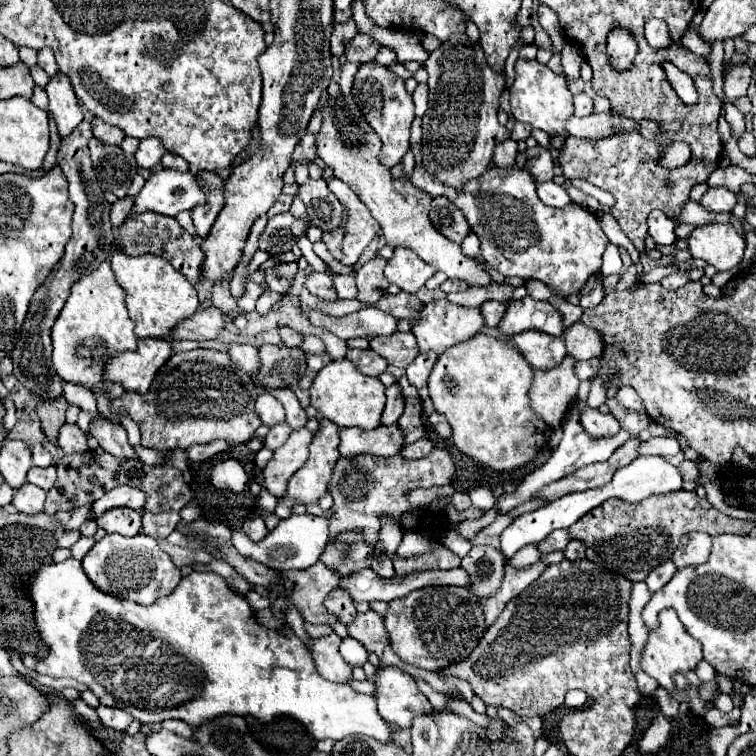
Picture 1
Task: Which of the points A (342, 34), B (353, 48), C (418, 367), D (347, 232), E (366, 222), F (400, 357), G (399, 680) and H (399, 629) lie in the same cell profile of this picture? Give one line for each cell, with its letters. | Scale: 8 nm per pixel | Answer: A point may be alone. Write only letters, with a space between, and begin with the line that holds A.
A
B
C
D E
F
G
H

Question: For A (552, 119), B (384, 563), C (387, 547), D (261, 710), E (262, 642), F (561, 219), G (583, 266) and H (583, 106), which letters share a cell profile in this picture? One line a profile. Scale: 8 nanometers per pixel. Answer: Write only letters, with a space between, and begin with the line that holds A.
A
B
C
D E
F G
H

